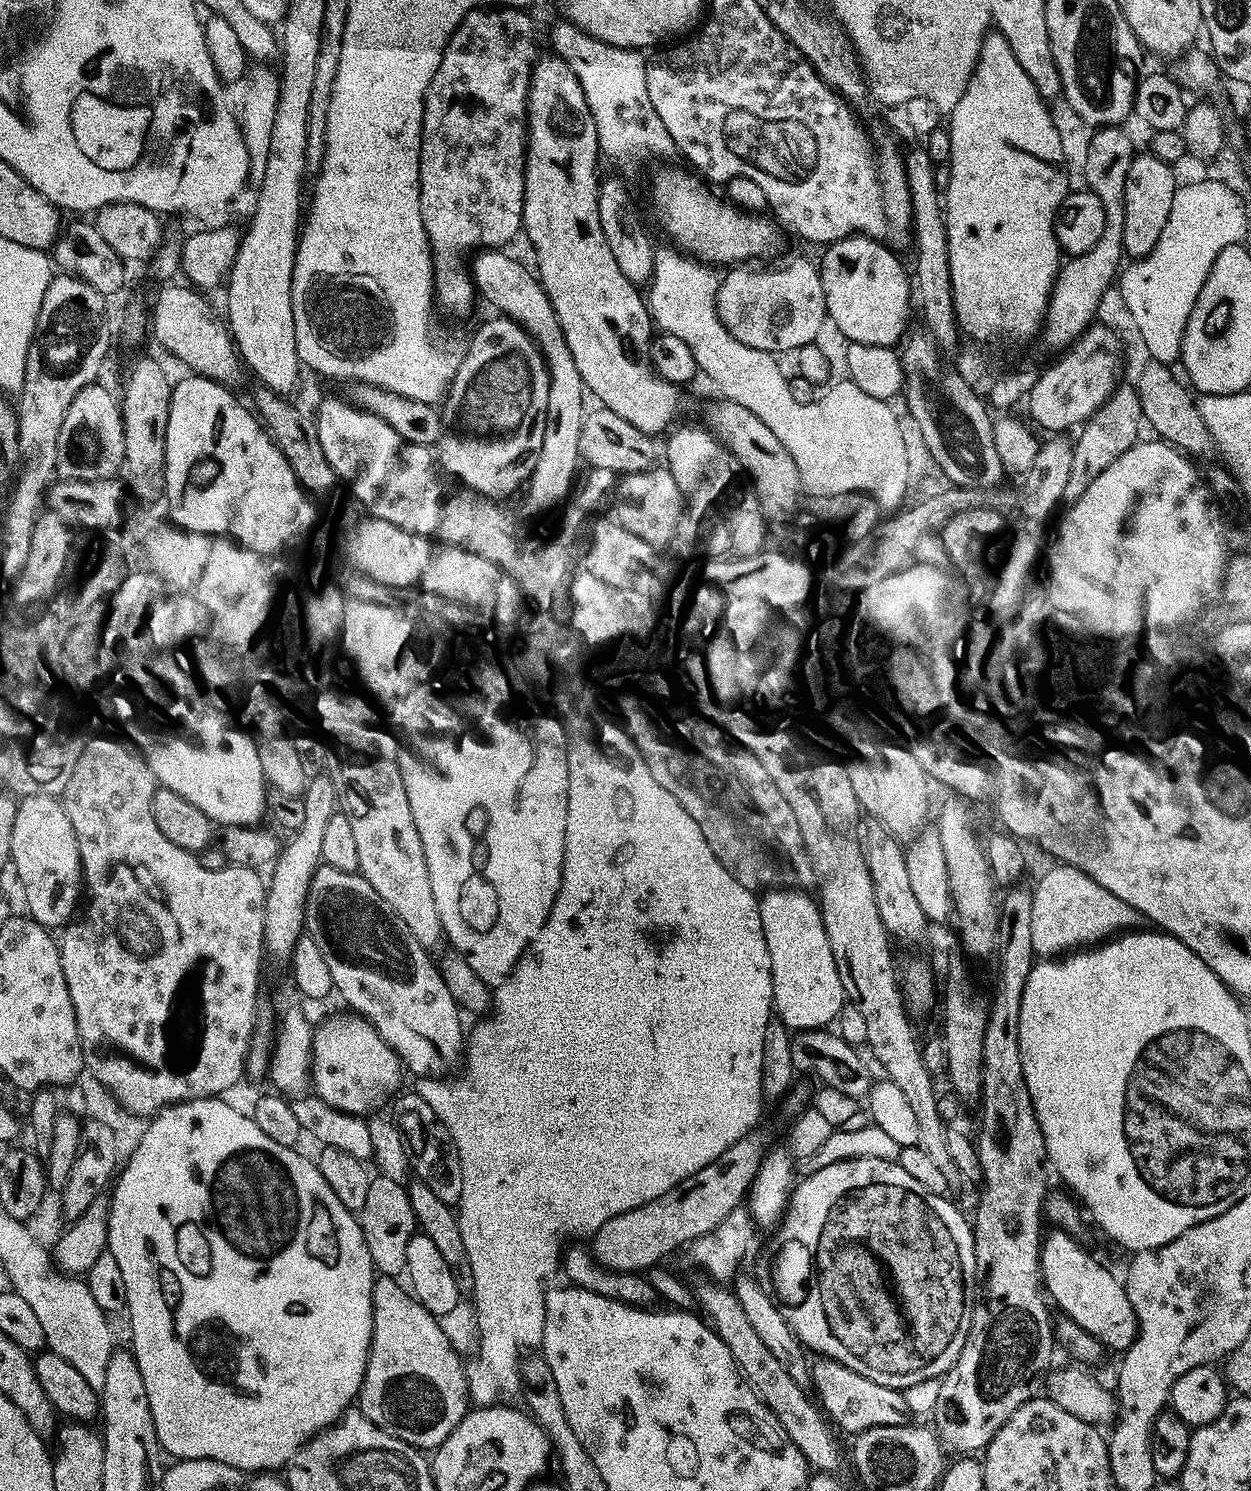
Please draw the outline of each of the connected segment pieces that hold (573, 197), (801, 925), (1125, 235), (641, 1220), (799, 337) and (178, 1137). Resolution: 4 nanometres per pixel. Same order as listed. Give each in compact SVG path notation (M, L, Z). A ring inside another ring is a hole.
M555 54L548 56L541 55L536 63L532 65L532 77L528 87L528 152L524 156L524 222L522 225L523 235L528 235L528 240L532 243L532 252L536 255L538 269L538 279L544 288L546 295L553 304L554 314L561 324L562 334L565 335L566 345L570 348L574 363L581 375L581 382L585 389L592 392L600 399L599 403L603 407L609 408L618 418L626 418L630 426L638 426L648 436L659 437L659 432L669 431L668 423L680 412L680 392L681 385L672 384L669 380L663 380L656 373L650 359L650 345L654 335L654 323L648 311L648 305L641 289L635 284L631 284L618 270L618 262L614 262L614 254L610 254L610 246L606 246L606 234L602 234L602 222L598 218L598 194L600 193L600 180L596 176L596 163L602 159L599 146L598 131L595 130L595 122L592 117L590 106L587 105L586 94L583 93L582 84L575 76L573 70L564 59Z
M774 888L759 897L760 901L760 917L762 918L762 930L766 938L766 950L770 950L770 974L772 975L772 1006L775 1015L780 1019L789 1030L796 1032L805 1032L811 1028L827 1029L829 1025L839 1016L843 1010L846 997L844 987L842 986L842 978L838 978L838 966L834 966L834 953L830 951L830 942L826 938L826 926L822 922L822 909L815 899L808 897L809 893L804 890L795 888Z
M1151 154L1133 155L1130 170L1126 174L1126 194L1124 195L1122 242L1125 257L1143 258L1152 253L1162 234L1162 229L1166 227L1166 218L1170 218L1170 206L1174 206L1176 189L1171 164L1162 162L1157 156Z
M760 1130L746 1133L742 1138L738 1138L738 1142L734 1142L734 1146L730 1146L730 1150L726 1150L718 1158L714 1158L714 1162L710 1162L710 1166L702 1166L702 1170L698 1170L698 1174L690 1174L690 1178L678 1182L678 1186L666 1190L666 1194L646 1202L645 1205L626 1210L625 1213L610 1218L591 1237L590 1247L593 1256L601 1266L613 1268L615 1272L643 1273L648 1268L667 1261L667 1256L675 1248L680 1248L683 1244L684 1247L691 1245L692 1241L702 1238L710 1230L718 1227L735 1208L739 1208L745 1203L765 1155L764 1136Z
M796 256L788 268L755 272L752 266L732 266L725 272L717 286L717 314L722 326L743 345L792 354L817 339L820 327L826 324L826 313L820 269L813 261Z
M209 1098L206 1100L183 1100L180 1104L169 1104L167 1108L161 1108L147 1121L148 1129L144 1137L136 1144L132 1157L123 1161L118 1175L114 1180L114 1187L111 1189L112 1211L109 1214L108 1244L107 1251L114 1254L114 1262L118 1262L118 1270L122 1270L122 1282L126 1282L126 1317L128 1324L132 1327L132 1346L130 1352L136 1358L138 1370L142 1374L145 1383L146 1396L149 1398L150 1414L153 1415L154 1430L157 1432L157 1442L165 1453L169 1452L170 1457L177 1461L186 1459L217 1459L229 1466L234 1466L238 1471L245 1474L259 1474L261 1472L272 1472L280 1470L287 1465L288 1459L299 1450L308 1440L312 1439L319 1432L335 1424L345 1412L349 1411L348 1404L357 1399L360 1394L360 1387L364 1381L364 1371L368 1361L368 1348L372 1344L372 1281L374 1269L370 1250L366 1246L366 1238L360 1229L359 1219L338 1198L334 1190L330 1190L326 1178L322 1178L320 1171L316 1169L311 1159L300 1153L296 1148L278 1146L252 1120L247 1111L239 1112L232 1104L227 1104L224 1098Z

